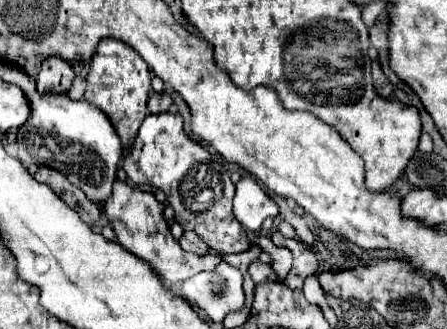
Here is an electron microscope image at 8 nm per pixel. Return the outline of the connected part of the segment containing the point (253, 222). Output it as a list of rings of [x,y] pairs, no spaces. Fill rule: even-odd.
[[[242,177],[236,183],[234,217],[248,229],[258,231],[266,217],[276,217],[278,205],[262,191],[252,177]]]

